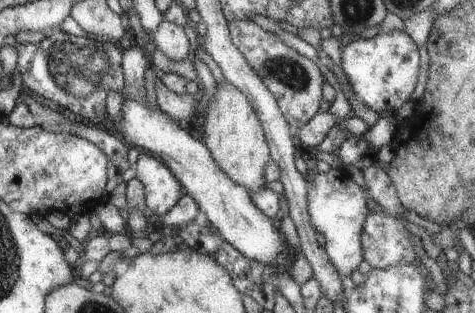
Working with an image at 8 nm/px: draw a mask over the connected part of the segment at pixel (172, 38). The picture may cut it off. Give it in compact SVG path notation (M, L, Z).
M165 19L155 30L153 41L155 47L173 61L181 61L191 53L191 45L183 26Z

